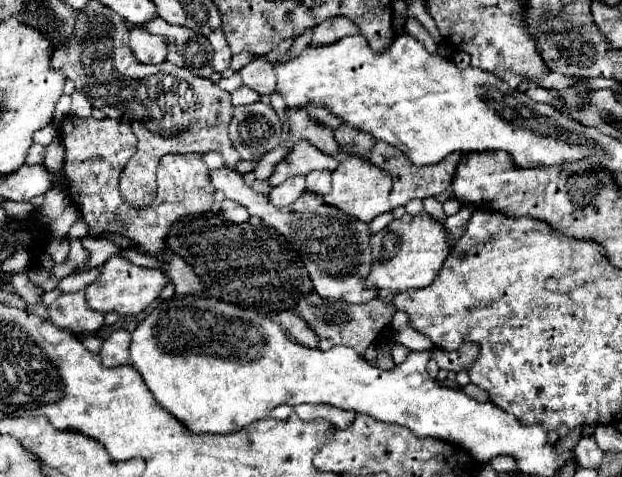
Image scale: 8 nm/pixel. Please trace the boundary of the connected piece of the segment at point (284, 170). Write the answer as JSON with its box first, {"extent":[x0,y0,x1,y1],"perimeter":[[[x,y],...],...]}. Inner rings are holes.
{"extent":[268,138,338,186],"perimeter":[[[300,138],[300,140],[296,140],[294,150],[290,154],[286,154],[282,158],[282,162],[278,162],[276,170],[268,178],[268,184],[278,186],[284,180],[288,180],[290,176],[308,174],[312,170],[330,170],[332,172],[336,166],[338,166],[336,158],[330,158],[328,154],[322,154],[306,138]]]}

